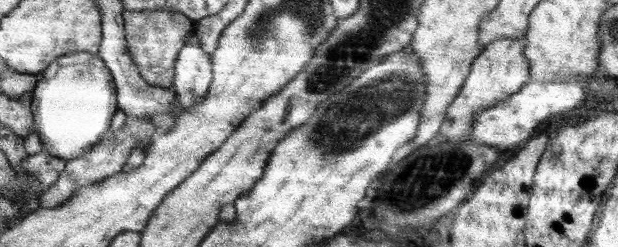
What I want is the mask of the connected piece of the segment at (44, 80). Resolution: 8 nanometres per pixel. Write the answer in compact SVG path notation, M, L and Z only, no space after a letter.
M76 52L54 60L33 88L32 112L37 136L50 156L67 161L90 151L109 132L118 110L117 88L109 68L97 54Z

